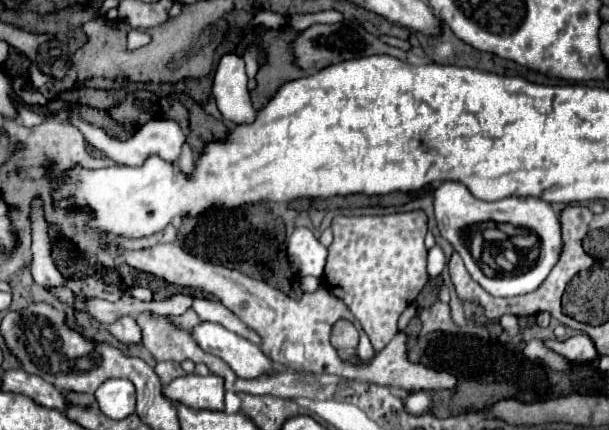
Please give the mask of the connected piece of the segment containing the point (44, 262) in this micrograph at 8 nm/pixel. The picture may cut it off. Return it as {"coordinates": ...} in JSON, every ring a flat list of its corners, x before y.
{"coordinates":[[40,200,32,202,32,268,34,282,42,288,58,288,66,286,66,280,54,266,50,258,50,242,48,242,48,226,42,218]]}

